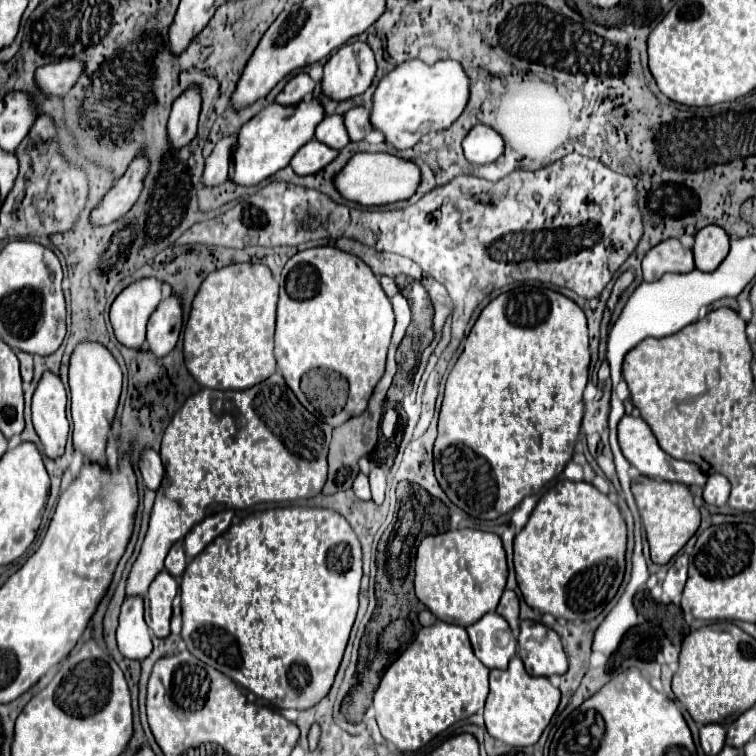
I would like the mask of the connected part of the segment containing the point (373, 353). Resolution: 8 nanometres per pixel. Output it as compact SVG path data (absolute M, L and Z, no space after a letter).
M317 246L297 252L287 260L281 278L283 290L279 294L275 330L277 366L305 408L313 414L321 414L331 426L339 426L365 410L375 384L383 376L385 356L395 324L391 302L371 268L361 258L333 246Z

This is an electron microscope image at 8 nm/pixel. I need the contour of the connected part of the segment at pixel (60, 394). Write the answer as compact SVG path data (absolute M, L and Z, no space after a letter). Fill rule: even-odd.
M45 372L33 392L31 418L37 436L41 438L43 452L49 458L61 456L67 442L69 422L65 418L67 392L59 374Z

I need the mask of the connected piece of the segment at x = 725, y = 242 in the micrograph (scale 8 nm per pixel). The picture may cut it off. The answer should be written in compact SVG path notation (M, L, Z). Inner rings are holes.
M705 226L697 232L695 244L695 268L703 272L713 272L723 258L729 254L729 236L721 226Z

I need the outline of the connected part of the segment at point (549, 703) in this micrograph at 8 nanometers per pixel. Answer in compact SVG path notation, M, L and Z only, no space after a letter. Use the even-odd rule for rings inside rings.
M513 656L505 670L491 670L489 684L491 684L491 692L485 702L487 732L493 738L511 746L535 744L559 706L559 700L561 700L559 688L555 688L549 682L549 678L527 674L519 656Z

